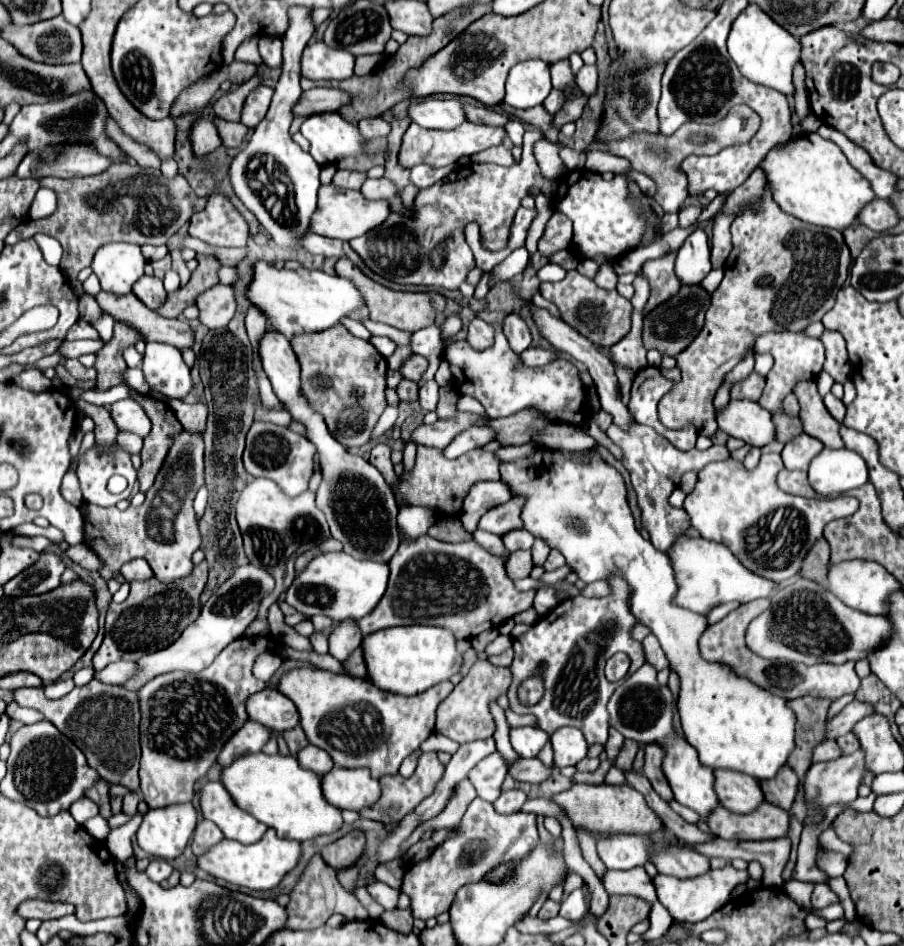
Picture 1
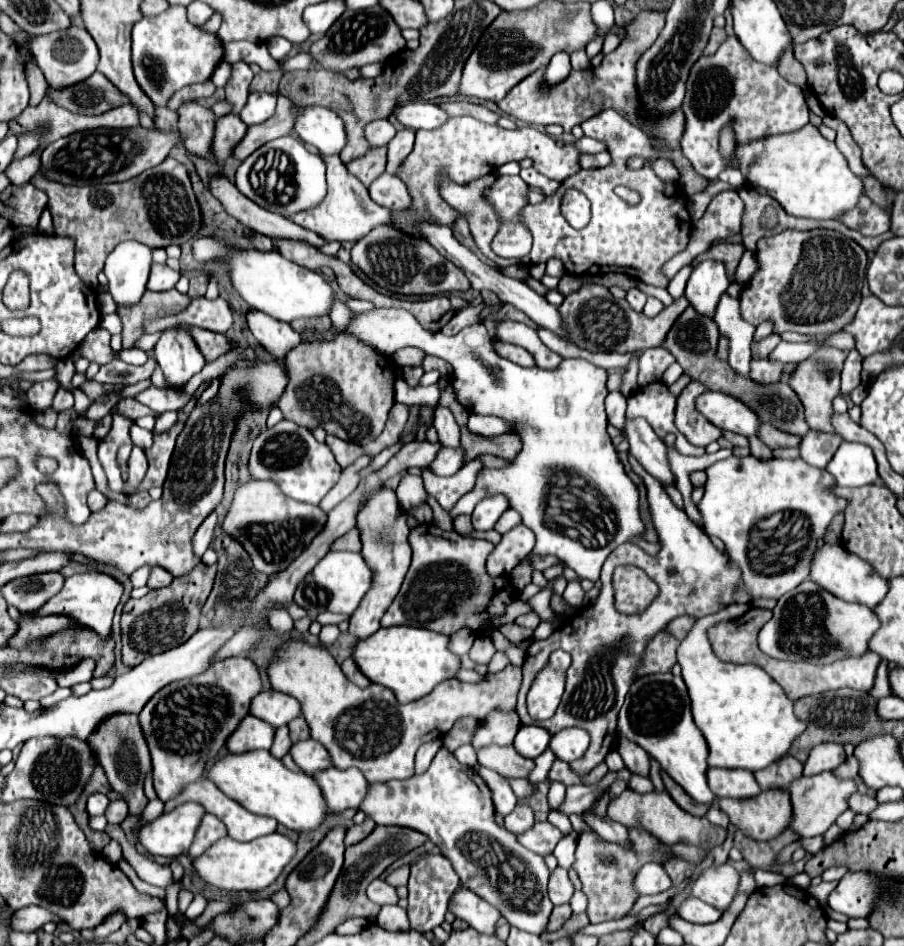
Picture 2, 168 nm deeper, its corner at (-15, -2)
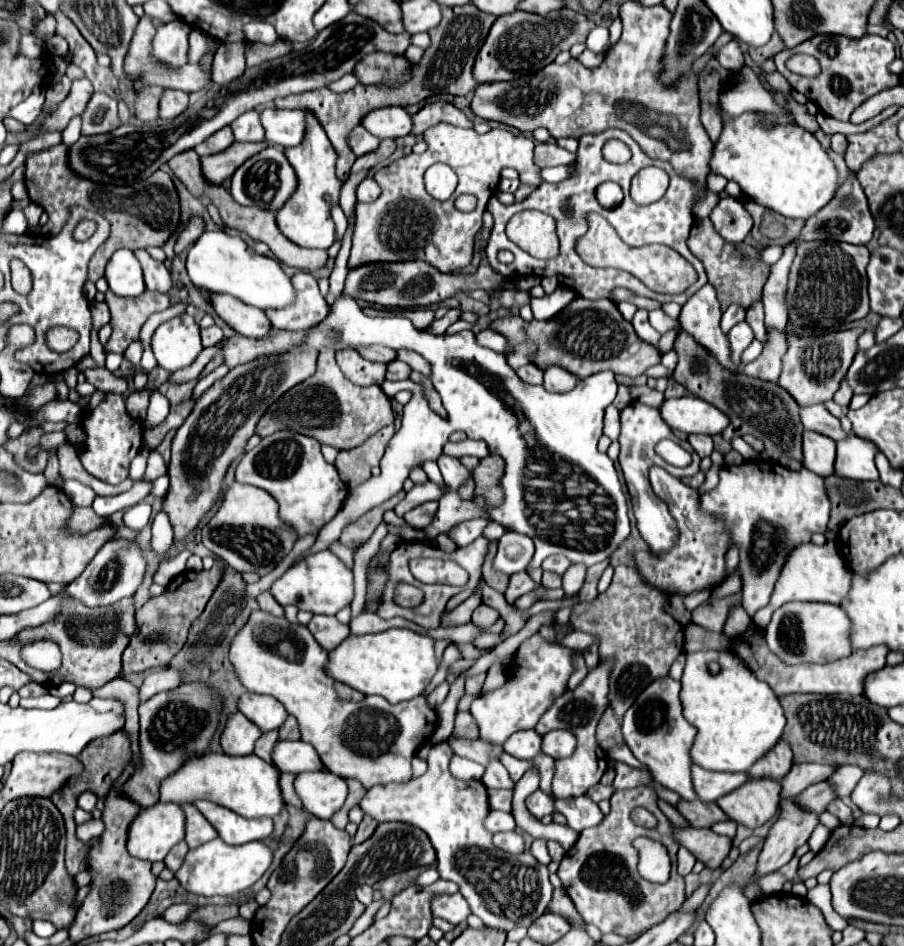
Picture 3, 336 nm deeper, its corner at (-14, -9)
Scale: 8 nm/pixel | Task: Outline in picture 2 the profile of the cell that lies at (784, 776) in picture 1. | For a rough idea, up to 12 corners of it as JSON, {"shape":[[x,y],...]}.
{"shape":[[791,754],[755,772],[761,790],[789,790],[801,778]]}

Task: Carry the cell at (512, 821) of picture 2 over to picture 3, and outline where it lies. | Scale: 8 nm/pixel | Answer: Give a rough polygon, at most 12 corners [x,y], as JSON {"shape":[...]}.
{"shape":[[518,831],[496,833],[494,847],[506,853],[522,853],[524,839]]}

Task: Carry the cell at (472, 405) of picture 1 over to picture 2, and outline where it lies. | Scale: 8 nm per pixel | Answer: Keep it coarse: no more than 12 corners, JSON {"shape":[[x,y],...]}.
{"shape":[[469,416],[469,430],[483,436],[511,432],[511,424],[499,416]]}

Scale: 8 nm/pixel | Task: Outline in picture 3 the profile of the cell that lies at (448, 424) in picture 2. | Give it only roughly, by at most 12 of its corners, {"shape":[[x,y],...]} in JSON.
{"shape":[[440,455],[438,467],[450,491],[470,479],[458,459]]}

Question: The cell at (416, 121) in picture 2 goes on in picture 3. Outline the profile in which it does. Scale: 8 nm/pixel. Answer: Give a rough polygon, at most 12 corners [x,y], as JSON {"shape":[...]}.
{"shape":[[402,107],[370,111],[360,125],[378,139],[412,131]]}

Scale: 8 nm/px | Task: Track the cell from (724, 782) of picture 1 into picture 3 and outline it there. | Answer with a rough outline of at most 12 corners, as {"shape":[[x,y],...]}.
{"shape":[[692,767],[694,791],[704,803],[748,781],[746,773]]}

